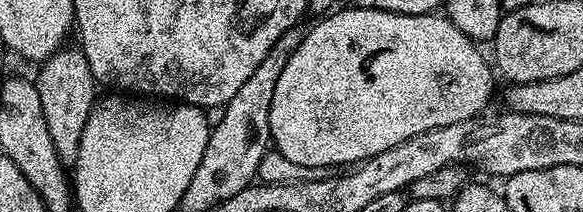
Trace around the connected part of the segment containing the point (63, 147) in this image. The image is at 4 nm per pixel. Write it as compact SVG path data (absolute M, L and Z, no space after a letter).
M74 48L59 49L49 60L38 66L39 77L34 78L37 95L41 95L41 111L45 111L45 123L49 127L53 147L67 167L74 166L77 151L81 147L81 134L85 131L85 123L89 123L91 110L97 104L97 82L93 71L85 59L82 48Z

